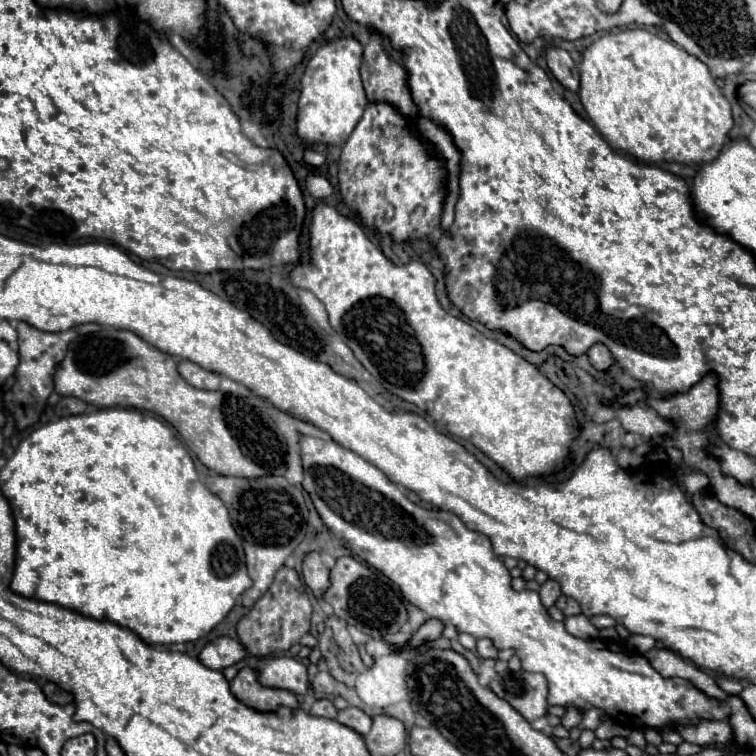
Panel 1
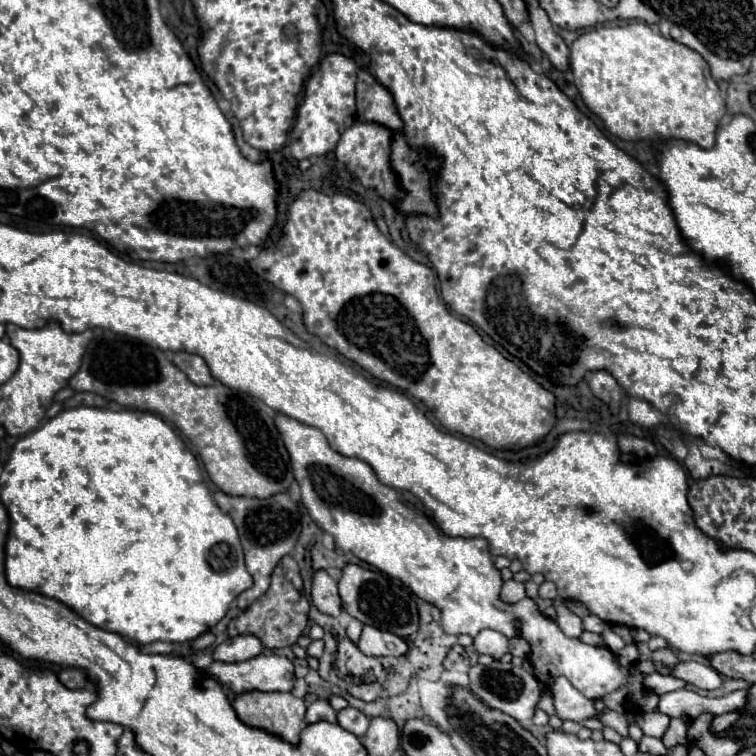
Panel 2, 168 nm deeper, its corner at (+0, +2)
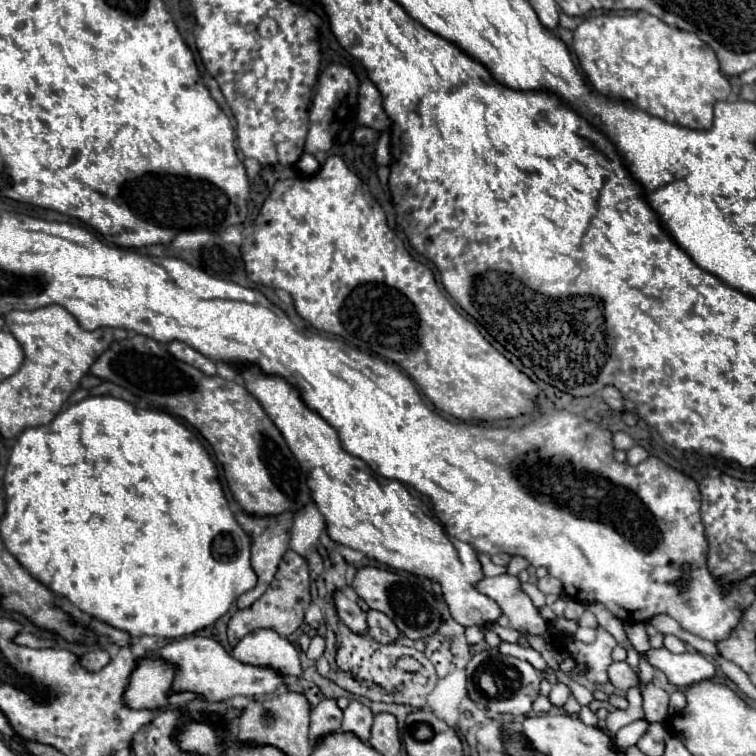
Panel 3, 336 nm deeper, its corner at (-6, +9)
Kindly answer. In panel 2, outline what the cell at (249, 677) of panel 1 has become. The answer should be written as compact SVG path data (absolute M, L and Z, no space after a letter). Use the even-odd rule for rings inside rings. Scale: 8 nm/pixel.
M250 691L250 693L242 693L234 699L232 703L238 719L254 729L262 729L270 735L276 735L278 739L298 745L300 741L300 731L304 729L304 713L306 713L306 705L304 699L294 697L292 693L260 693L260 691Z

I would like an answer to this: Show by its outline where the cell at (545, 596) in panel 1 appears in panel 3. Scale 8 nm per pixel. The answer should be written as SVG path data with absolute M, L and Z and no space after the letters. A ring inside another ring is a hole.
M550 574L538 580L538 588L540 588L544 594L556 594L556 596L560 596L560 594L564 592L564 590L562 590L562 582L560 582L558 578L550 576Z

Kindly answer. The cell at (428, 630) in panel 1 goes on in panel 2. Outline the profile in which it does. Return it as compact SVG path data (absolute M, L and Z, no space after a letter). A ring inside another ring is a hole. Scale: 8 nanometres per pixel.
M364 625L362 635L358 639L358 649L366 655L392 655L400 657L406 653L406 641L400 639L398 635L392 635L390 631L380 631L372 625Z

